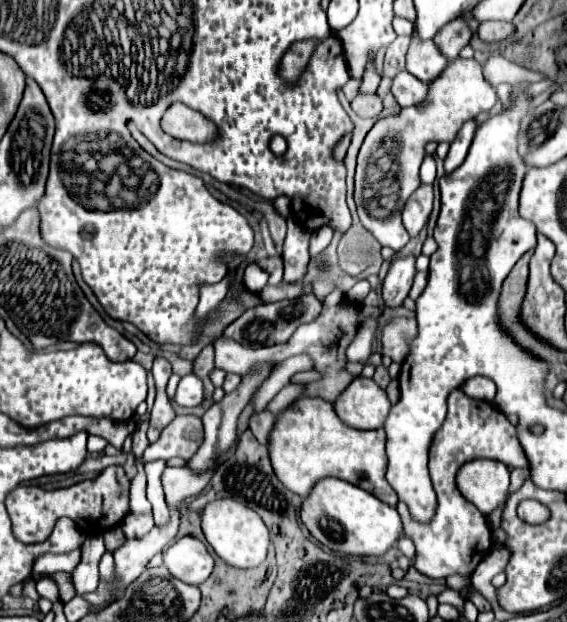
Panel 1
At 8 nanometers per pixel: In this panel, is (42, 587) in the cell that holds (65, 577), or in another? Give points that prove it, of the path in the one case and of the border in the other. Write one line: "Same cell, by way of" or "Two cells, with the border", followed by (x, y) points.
Two cells, with the border (48, 577), (52, 578), (55, 581), (56, 587), (59, 591), (60, 600)

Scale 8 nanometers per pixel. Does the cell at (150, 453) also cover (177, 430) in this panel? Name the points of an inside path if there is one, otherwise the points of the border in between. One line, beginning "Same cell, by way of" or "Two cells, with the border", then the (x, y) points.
Same cell, by way of (167, 453)

